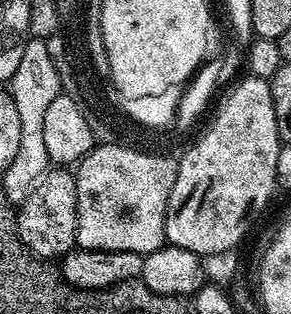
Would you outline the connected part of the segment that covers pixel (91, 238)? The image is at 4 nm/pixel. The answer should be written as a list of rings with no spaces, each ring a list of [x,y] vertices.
[[[98,144],[77,163],[74,183],[78,201],[77,245],[81,249],[119,250],[145,256],[167,245],[166,209],[172,196],[172,184],[176,184],[178,164],[173,157],[157,158],[158,156],[154,152],[134,150],[131,146]]]

